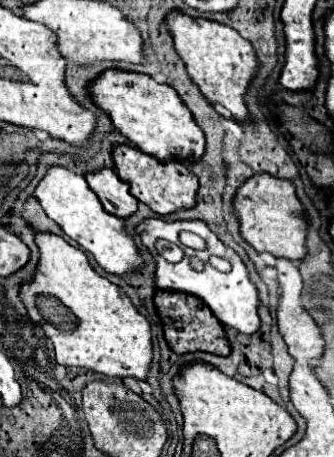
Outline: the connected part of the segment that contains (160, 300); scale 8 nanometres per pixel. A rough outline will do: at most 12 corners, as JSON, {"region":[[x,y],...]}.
{"region":[[157,290],[175,354],[229,354],[223,324],[201,298]]}

